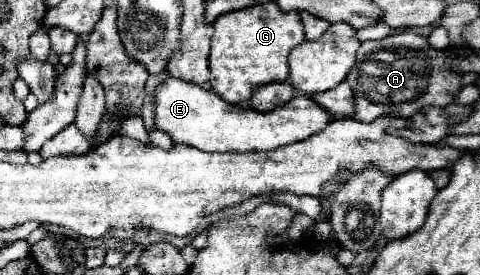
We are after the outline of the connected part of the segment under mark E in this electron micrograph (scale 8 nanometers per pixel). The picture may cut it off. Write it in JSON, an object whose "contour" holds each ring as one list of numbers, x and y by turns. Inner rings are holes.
{"contour":[[169,77,155,91,155,125,171,135,175,143,189,143,203,151,271,151,295,141,303,141,309,135,323,131,329,123,329,113,315,105,309,95,295,95,283,107,275,111,255,111,249,107,237,107,223,101,215,91,205,91,195,83]]}

